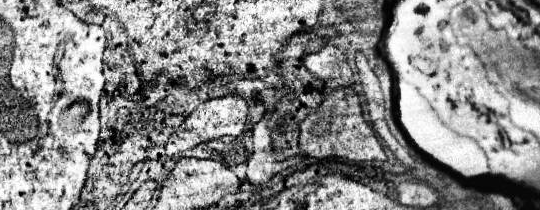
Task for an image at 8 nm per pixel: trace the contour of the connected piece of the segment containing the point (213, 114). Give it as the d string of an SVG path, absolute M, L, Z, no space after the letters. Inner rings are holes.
M223 96L223 98L213 98L213 100L207 100L203 104L197 106L195 112L191 112L179 126L179 130L175 134L171 134L169 142L167 142L167 154L169 156L177 156L201 142L207 142L207 140L215 140L215 138L221 138L225 134L229 136L239 136L243 130L245 130L245 122L247 122L247 102L243 98L237 98L237 96Z

